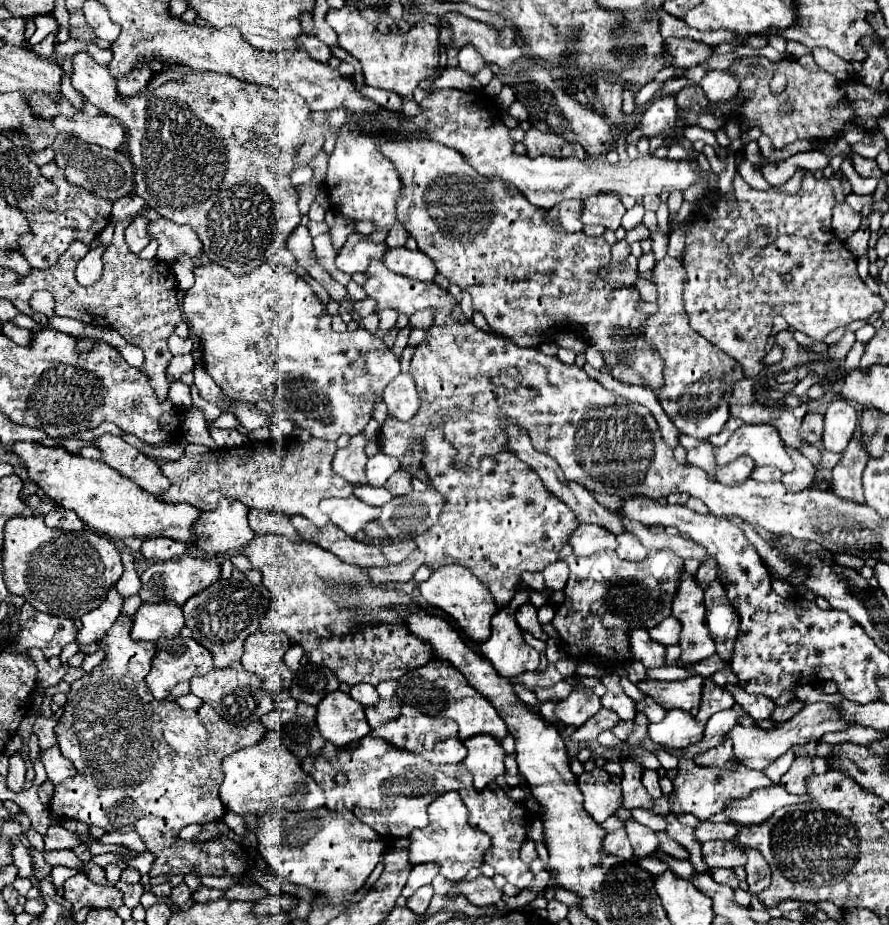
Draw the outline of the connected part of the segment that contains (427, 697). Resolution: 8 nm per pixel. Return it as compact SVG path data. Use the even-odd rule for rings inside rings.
M431 660L421 668L409 670L407 674L403 674L403 678L399 678L399 686L397 686L395 694L401 696L401 702L415 706L417 710L421 710L427 716L455 720L459 724L461 740L469 738L469 734L491 734L501 742L507 734L507 726L499 718L499 714L493 710L491 702L487 702L487 698L477 694L477 690L469 688L465 682L465 676L449 662Z

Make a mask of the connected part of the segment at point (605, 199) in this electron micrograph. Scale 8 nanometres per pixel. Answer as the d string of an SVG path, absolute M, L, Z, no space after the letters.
M595 194L585 198L585 208L583 208L585 224L601 224L607 230L617 230L621 226L623 214L625 206L621 204L617 194Z

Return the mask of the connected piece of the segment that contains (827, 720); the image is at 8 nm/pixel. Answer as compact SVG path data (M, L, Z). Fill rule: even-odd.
M815 702L815 704L807 704L799 714L795 714L791 720L777 724L769 730L761 730L761 728L747 728L747 726L737 726L737 730L731 730L727 734L727 738L733 740L735 746L735 756L739 758L741 764L745 766L755 766L755 770L763 770L767 768L773 760L777 760L779 756L783 756L787 750L807 744L811 740L819 740L825 732L839 732L839 730L847 730L849 722L845 722L841 718L841 710L837 710L837 706L827 704L827 702Z

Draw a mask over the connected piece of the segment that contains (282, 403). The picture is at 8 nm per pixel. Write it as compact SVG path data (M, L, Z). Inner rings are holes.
M269 262L241 278L233 276L219 264L197 266L193 274L195 284L185 294L183 316L199 340L205 372L225 396L253 404L257 398L267 400L275 410L283 410L297 428L309 430L311 436L325 440L337 440L341 434L355 436L363 432L373 416L375 402L381 398L385 386L399 374L399 360L385 342L375 340L375 336L365 328L361 328L361 332L333 332L325 304L301 276L283 264ZM357 358L365 360L365 370L371 376L369 392L365 396L349 396L345 392L343 374Z

